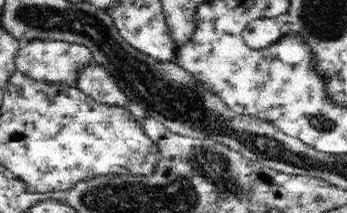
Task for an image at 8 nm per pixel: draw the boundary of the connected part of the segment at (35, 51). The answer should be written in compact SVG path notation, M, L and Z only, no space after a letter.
M61 40L34 41L19 49L16 55L17 70L28 78L37 81L63 81L75 87L75 71L78 66L87 64L94 58L93 52L84 43Z

